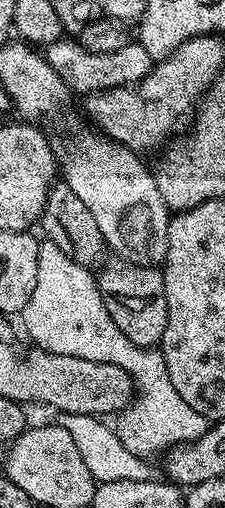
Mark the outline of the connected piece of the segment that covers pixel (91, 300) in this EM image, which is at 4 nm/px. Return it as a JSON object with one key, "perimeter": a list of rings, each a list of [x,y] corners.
{"perimeter":[[[44,239],[40,243],[37,258],[37,286],[33,286],[33,298],[29,298],[29,302],[23,307],[22,320],[23,328],[31,339],[28,341],[34,347],[43,348],[53,354],[69,354],[73,358],[109,362],[113,366],[121,366],[121,370],[131,375],[135,380],[137,395],[122,420],[124,419],[124,430],[131,435],[129,444],[132,449],[139,450],[142,444],[159,444],[170,436],[172,445],[182,444],[201,438],[201,434],[207,432],[209,422],[206,418],[197,414],[197,410],[193,410],[193,406],[189,406],[189,402],[185,402],[185,398],[181,398],[181,394],[173,390],[173,381],[169,379],[169,370],[163,361],[162,351],[155,348],[142,348],[129,342],[129,338],[125,338],[125,334],[117,330],[117,322],[109,318],[109,310],[105,310],[105,302],[99,293],[99,282],[93,275],[92,269],[82,268],[80,264],[73,262],[73,258],[61,254],[61,250],[57,250],[57,246],[53,246],[53,242],[49,239]]]}

